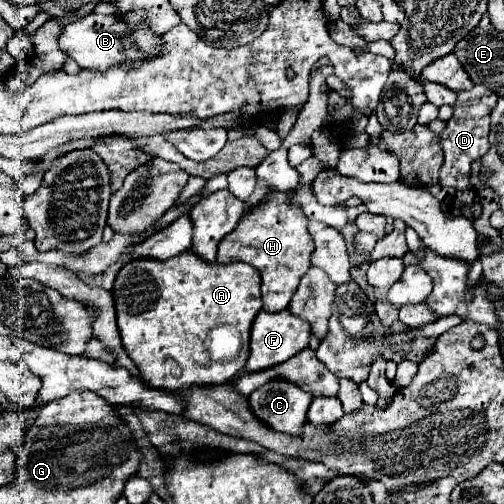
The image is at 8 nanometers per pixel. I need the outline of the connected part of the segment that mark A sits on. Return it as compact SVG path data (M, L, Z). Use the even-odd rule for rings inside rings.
M185 250L183 254L169 258L165 262L159 260L131 260L123 266L123 270L117 274L113 298L117 308L117 326L121 334L121 342L133 364L137 366L143 382L149 388L155 390L187 390L191 384L223 384L235 378L247 358L249 358L249 336L251 336L251 324L255 316L261 310L261 278L259 270L255 266L247 266L245 262L233 262L227 266L207 264L191 250ZM231 324L241 332L241 350L231 360L213 362L209 354L205 354L205 338L211 328Z

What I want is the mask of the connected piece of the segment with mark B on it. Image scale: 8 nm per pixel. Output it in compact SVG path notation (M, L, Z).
M89 14L83 20L77 20L69 26L61 26L59 46L67 52L81 68L93 72L105 72L119 64L133 64L147 60L159 54L159 34L151 32L149 28L137 28L129 32L127 24L117 16L103 16L103 14Z

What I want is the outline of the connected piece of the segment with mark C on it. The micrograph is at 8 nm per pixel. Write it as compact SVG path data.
M269 382L249 398L249 410L275 432L301 436L307 422L311 394L287 382Z

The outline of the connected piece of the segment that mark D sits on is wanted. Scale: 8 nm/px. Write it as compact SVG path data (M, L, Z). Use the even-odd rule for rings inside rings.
M479 84L467 92L457 94L457 102L453 106L455 114L447 122L447 128L439 134L439 142L445 152L445 164L441 168L441 178L439 178L441 186L467 188L473 162L479 160L489 150L489 140L487 140L489 114L495 108L495 102L497 102L497 94L491 92L487 86L479 86Z

